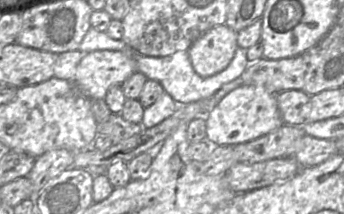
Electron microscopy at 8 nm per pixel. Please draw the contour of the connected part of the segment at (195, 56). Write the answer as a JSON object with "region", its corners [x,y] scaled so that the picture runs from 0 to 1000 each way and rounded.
{"region":[[[657,112],[631,117],[558,196],[544,238],[558,313],[578,355],[625,350],[666,304],[692,220],[686,154]]]}

